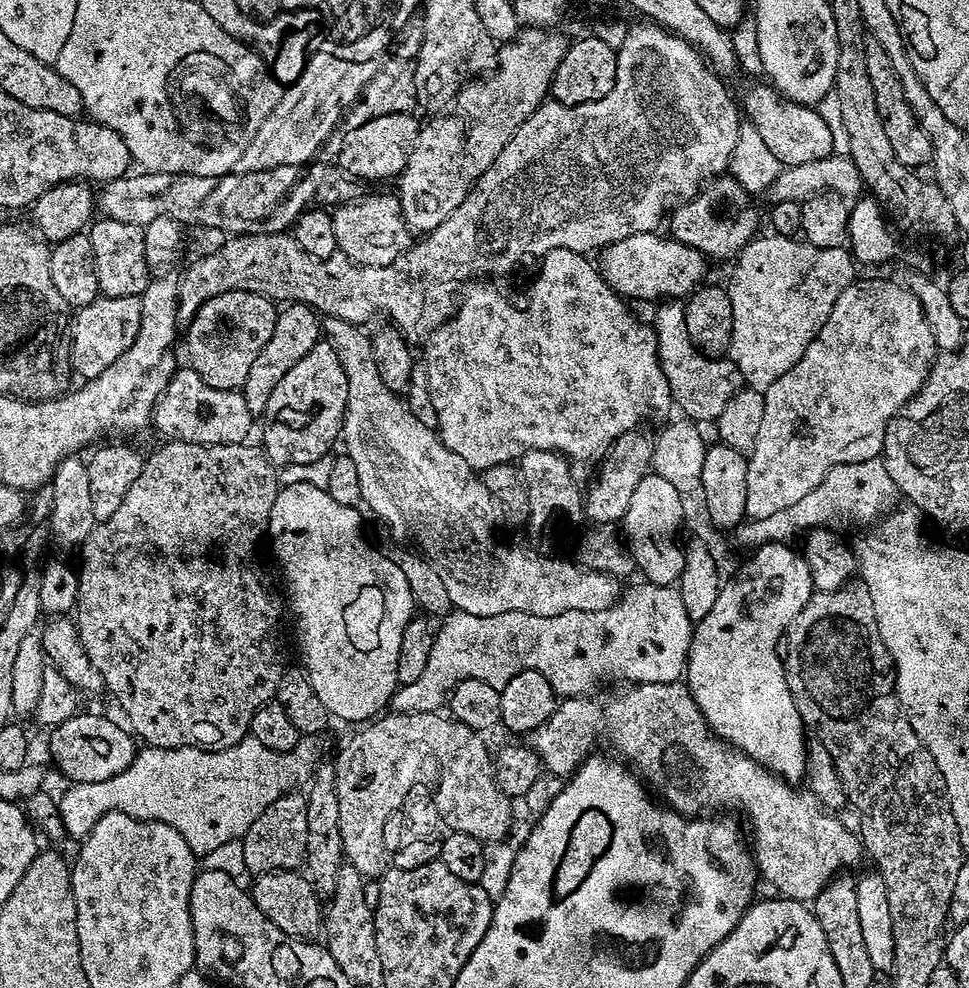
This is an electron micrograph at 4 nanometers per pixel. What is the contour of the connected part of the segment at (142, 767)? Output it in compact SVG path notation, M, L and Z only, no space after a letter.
M312 734L297 739L291 752L273 752L262 746L255 738L245 738L241 744L232 748L153 748L144 746L137 751L136 759L126 770L117 776L106 778L102 782L76 784L64 796L62 819L67 835L81 835L80 824L91 826L96 819L105 816L107 812L125 812L138 816L141 820L157 820L166 822L166 826L174 826L182 838L197 854L211 854L231 840L239 840L248 831L249 826L260 817L275 802L295 786L299 780L304 780L316 768L316 759L320 756L320 748L316 745L317 737Z

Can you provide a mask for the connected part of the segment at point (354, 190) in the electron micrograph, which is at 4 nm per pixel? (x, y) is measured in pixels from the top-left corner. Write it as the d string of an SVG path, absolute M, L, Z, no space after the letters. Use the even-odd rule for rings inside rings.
M309 162L307 164L291 164L290 166L278 166L277 168L267 168L264 172L241 172L235 176L217 176L211 180L206 176L185 176L183 174L177 174L174 172L136 172L129 174L125 177L121 177L119 181L111 181L105 188L106 190L101 193L98 192L96 196L97 209L105 217L114 221L128 222L130 226L138 226L139 228L145 228L148 223L153 222L154 218L160 218L162 216L169 216L170 218L178 221L182 226L188 226L188 224L201 224L204 228L213 228L216 232L224 232L223 234L251 234L254 232L283 232L287 233L289 229L296 223L296 219L304 213L307 208L313 207L314 201L320 206L339 206L341 204L349 203L361 195L362 184L361 181L351 177L343 168L332 164L320 164L321 162Z

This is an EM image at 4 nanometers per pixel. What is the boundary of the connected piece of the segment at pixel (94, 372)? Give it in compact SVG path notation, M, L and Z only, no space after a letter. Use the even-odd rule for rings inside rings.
M99 295L94 302L90 302L84 308L75 313L70 324L70 368L73 373L77 372L84 380L93 380L102 374L114 362L120 360L126 350L136 340L140 329L140 301L135 296L106 296Z

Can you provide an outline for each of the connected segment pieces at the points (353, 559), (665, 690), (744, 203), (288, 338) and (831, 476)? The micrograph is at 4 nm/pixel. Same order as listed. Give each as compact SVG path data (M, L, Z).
M306 482L285 484L276 493L276 501L268 515L267 531L270 540L272 536L272 548L280 559L280 568L288 583L287 599L291 615L292 612L296 615L296 632L300 635L300 652L304 655L302 668L310 686L314 686L314 694L318 694L322 706L326 706L329 717L368 722L389 707L392 695L396 693L400 647L408 621L414 616L414 599L402 570L364 537L358 513L356 508L334 502L327 488Z
M650 682L633 683L632 688L621 692L600 692L597 696L577 694L561 699L554 714L530 733L530 747L536 752L541 765L558 777L568 778L593 755L596 740L609 736L629 756L631 767L653 789L665 796L673 809L684 814L700 814L703 808L732 808L741 804L748 820L752 823L752 848L754 863L764 876L777 888L781 897L801 902L815 900L827 884L841 870L848 870L865 855L863 843L855 831L852 832L839 820L839 815L824 808L811 790L799 792L799 787L781 780L769 768L763 768L751 760L746 753L726 743L712 731L706 722L698 702L694 702L687 683Z
M731 174L709 180L691 200L681 203L671 213L671 216L673 214L671 239L698 250L704 257L713 261L714 259L731 261L740 255L741 250L758 232L756 212L748 205L748 200L750 193Z
M295 302L285 305L276 316L275 328L270 336L270 341L255 358L242 391L247 400L247 408L254 416L261 415L268 405L268 398L274 386L285 376L289 370L305 356L317 343L319 343L322 328L319 315L315 309L307 304Z
M883 457L867 459L866 462L842 463L832 467L822 482L810 490L799 502L786 506L783 510L762 519L745 520L734 531L737 544L747 550L755 550L762 545L785 543L790 538L807 533L812 528L846 526L851 521L866 522L883 517L895 507L896 485L886 470Z

